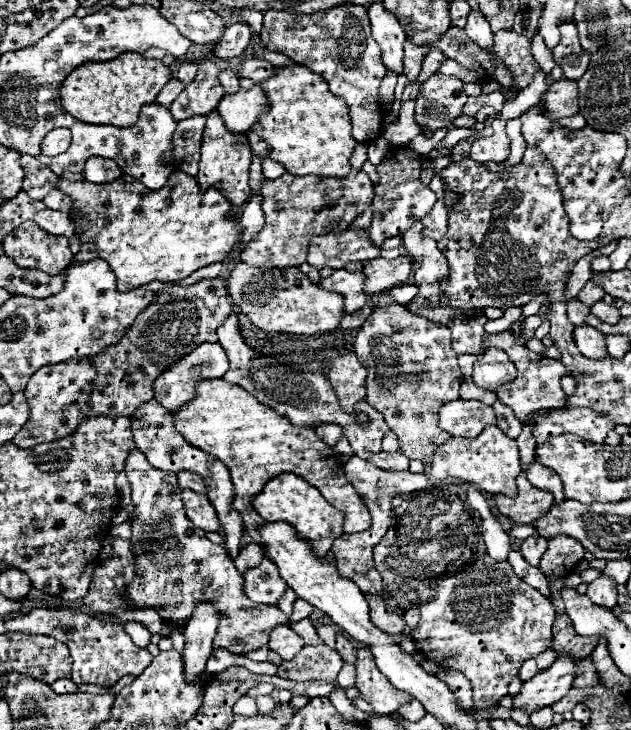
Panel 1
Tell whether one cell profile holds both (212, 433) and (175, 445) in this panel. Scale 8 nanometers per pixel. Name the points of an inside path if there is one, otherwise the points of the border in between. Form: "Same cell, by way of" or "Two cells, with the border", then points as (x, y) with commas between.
Two cells, with the border (169, 411), (173, 417), (177, 432), (191, 446), (196, 446), (199, 450), (208, 452), (212, 457), (223, 462), (229, 469), (230, 479), (233, 484)

